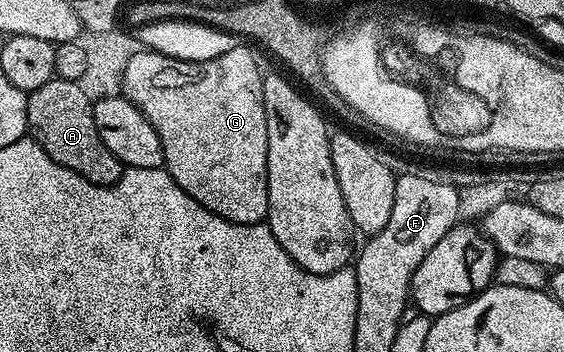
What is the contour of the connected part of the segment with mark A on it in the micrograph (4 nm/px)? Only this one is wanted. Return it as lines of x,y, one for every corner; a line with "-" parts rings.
54,76
44,87
36,87
26,94
26,127
29,136
56,163
76,171
84,179
97,185
115,185
121,179
124,166
96,131
94,101
77,81

